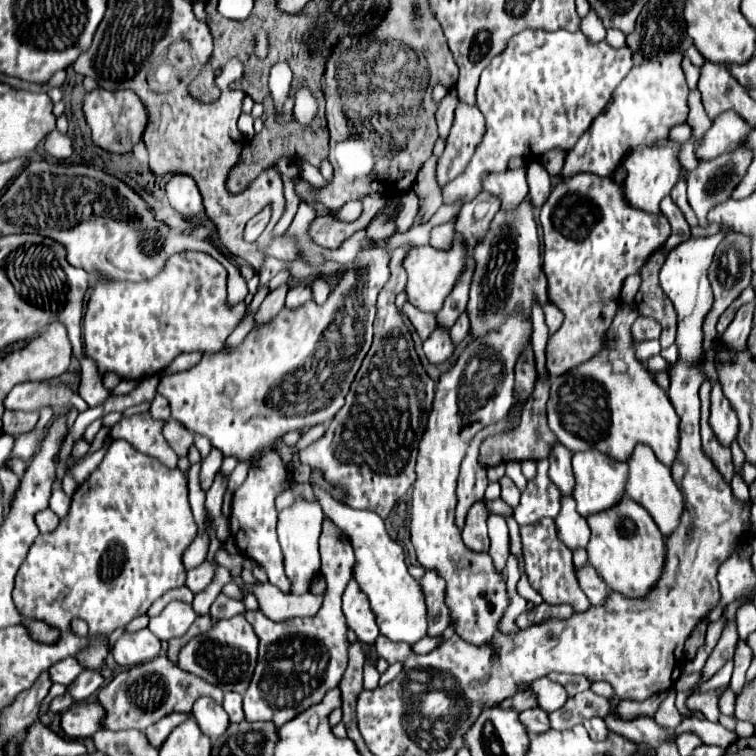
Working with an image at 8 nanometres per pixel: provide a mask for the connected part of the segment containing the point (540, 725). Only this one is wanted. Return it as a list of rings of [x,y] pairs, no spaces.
[[[527,709],[521,713],[519,721],[523,723],[523,727],[527,729],[527,733],[531,735],[537,735],[537,733],[543,733],[549,729],[549,717],[543,709]]]

